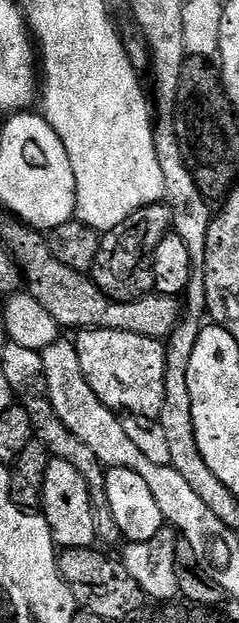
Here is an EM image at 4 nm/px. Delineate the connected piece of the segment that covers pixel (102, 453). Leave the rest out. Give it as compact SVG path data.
M59 338L52 342L41 352L44 358L44 378L46 379L45 395L52 402L56 414L60 414L60 422L80 438L91 448L92 454L100 458L100 462L106 465L107 469L114 467L124 467L132 470L133 473L140 474L146 485L152 490L152 495L160 506L165 523L173 528L181 539L187 540L192 545L192 550L196 550L196 558L200 566L209 569L210 565L210 540L218 536L218 532L223 531L220 518L204 506L204 501L192 491L192 486L188 486L188 481L181 474L176 474L176 470L169 464L157 464L151 462L147 456L139 450L132 438L128 438L128 433L124 430L119 413L113 412L100 398L96 398L96 390L88 386L88 378L84 378L84 370L80 370L80 354L73 339Z

